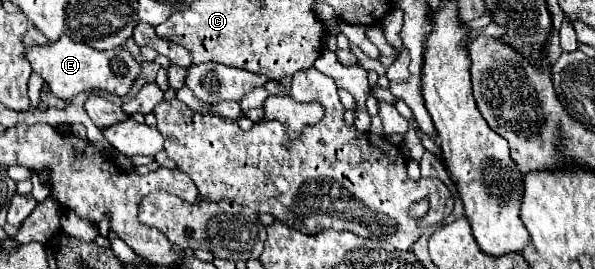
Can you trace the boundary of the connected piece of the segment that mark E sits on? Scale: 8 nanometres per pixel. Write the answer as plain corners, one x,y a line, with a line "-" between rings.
63,36
61,40
51,42
49,46
29,48
27,60
31,62
33,72
37,72
47,82
51,92
65,102
71,102
81,92
87,92
87,94
109,92
115,96
125,96
143,70
141,62
125,48
99,52
95,48
89,48
87,44
69,40
69,36

